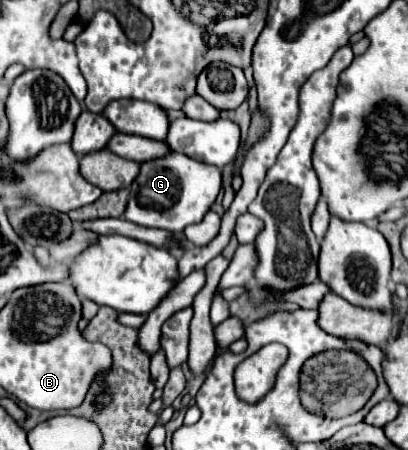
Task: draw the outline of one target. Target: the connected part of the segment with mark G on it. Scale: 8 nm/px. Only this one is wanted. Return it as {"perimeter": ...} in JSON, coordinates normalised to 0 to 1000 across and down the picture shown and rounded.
{"perimeter":[[[417,336],[407,349],[387,349],[343,367],[343,384],[319,411],[319,442],[304,487],[353,504],[446,518],[451,504],[500,487],[539,429],[539,407],[544,398],[534,371]]]}

